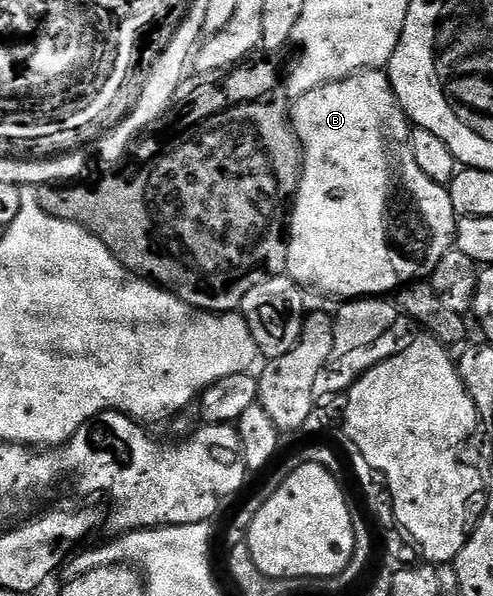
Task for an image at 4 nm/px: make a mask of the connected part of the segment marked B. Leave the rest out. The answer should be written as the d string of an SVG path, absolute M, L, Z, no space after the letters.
M364 69L350 77L342 78L327 85L318 85L312 91L301 94L294 106L288 109L290 123L294 134L302 144L302 178L298 184L298 192L292 198L294 214L288 217L288 240L286 242L286 273L303 290L315 289L318 293L327 293L330 297L340 299L377 298L379 295L393 294L404 285L415 281L426 281L433 278L434 268L444 259L454 245L456 214L452 207L449 188L424 175L416 163L416 155L412 155L410 131L412 122L402 110L396 99L389 76L382 69Z

